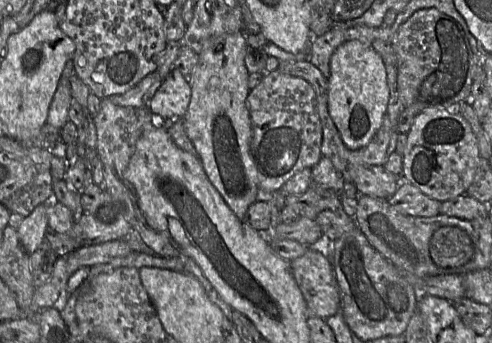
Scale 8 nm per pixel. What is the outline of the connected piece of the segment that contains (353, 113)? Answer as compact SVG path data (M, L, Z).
M349 40L337 47L330 59L328 108L342 141L349 149L359 149L371 141L383 123L389 96L385 64L371 45Z

